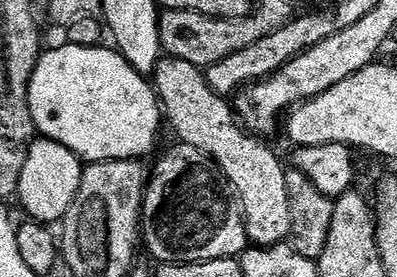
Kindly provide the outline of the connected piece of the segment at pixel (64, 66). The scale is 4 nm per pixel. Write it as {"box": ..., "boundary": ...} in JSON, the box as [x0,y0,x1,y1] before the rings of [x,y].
{"box":[29,43,163,162],"boundary":[[[62,43],[58,49],[46,48],[29,80],[29,110],[33,128],[44,140],[63,143],[82,162],[132,161],[148,158],[157,141],[163,110],[150,82],[116,48],[79,47]]]}

